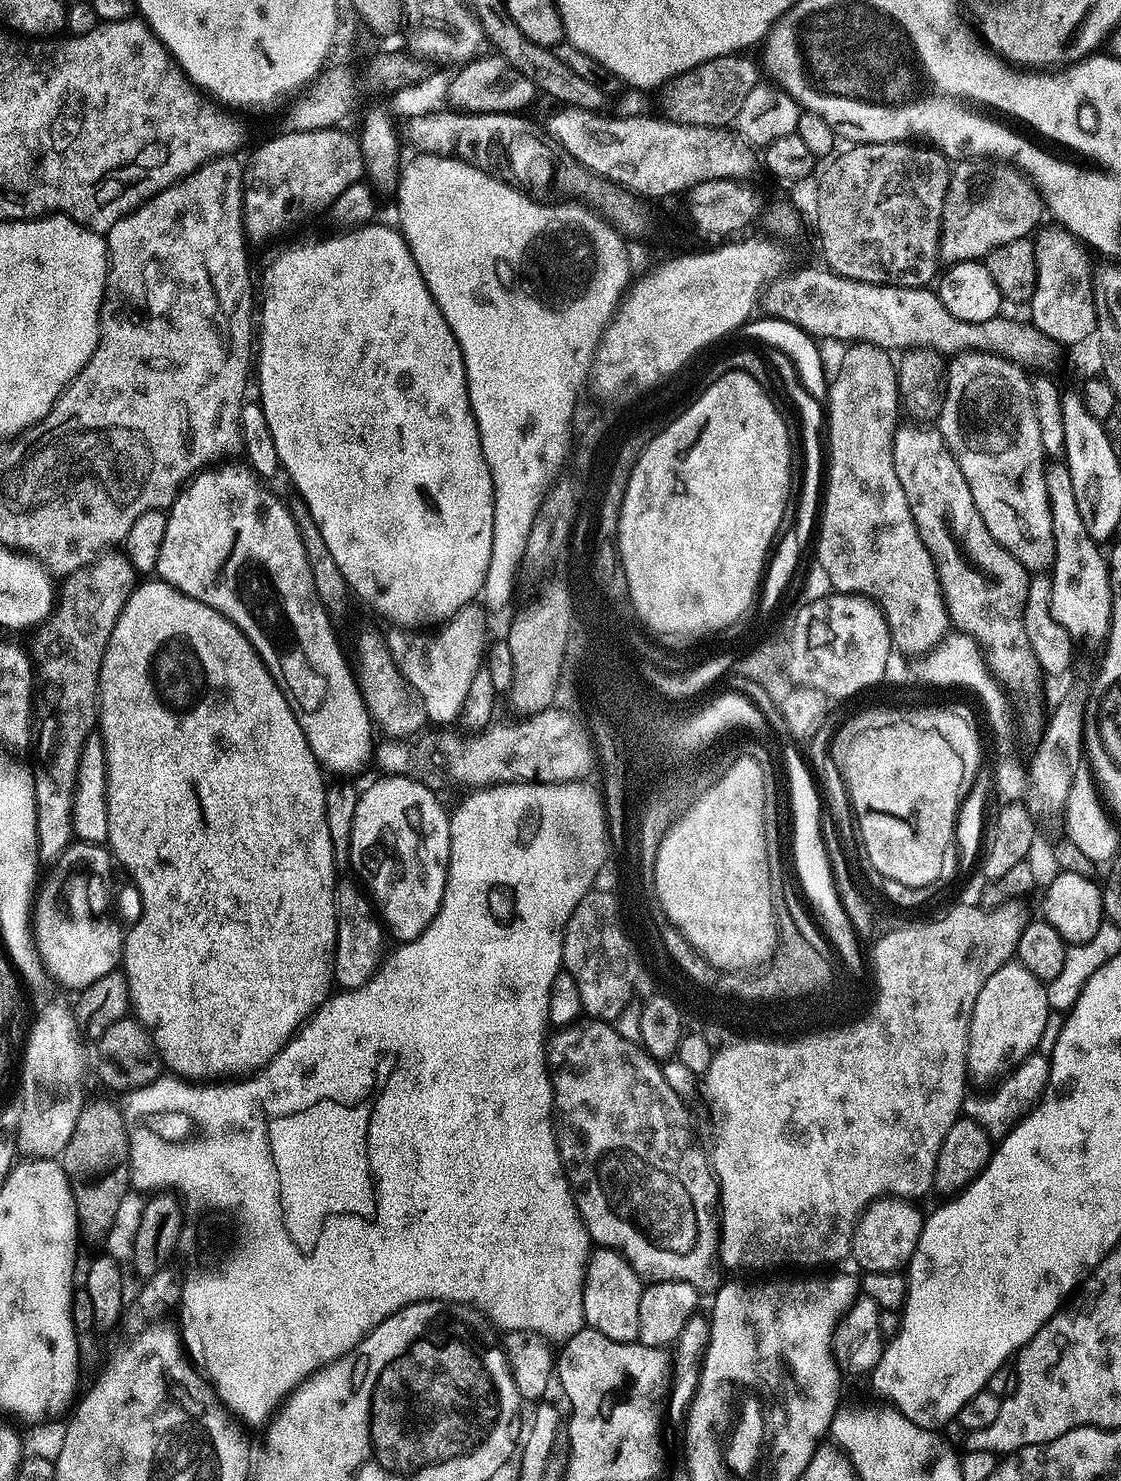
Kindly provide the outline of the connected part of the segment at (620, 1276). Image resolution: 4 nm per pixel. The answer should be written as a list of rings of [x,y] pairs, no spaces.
[[[593,1247],[584,1265],[582,1310],[587,1327],[614,1338],[614,1342],[631,1344],[638,1341],[638,1302],[642,1302],[645,1285],[642,1277],[628,1265],[628,1260],[612,1248]]]

